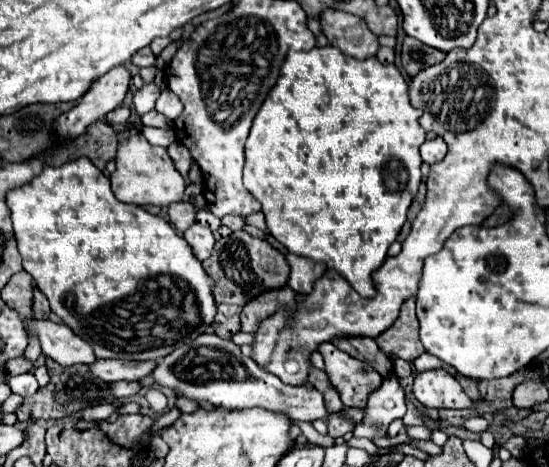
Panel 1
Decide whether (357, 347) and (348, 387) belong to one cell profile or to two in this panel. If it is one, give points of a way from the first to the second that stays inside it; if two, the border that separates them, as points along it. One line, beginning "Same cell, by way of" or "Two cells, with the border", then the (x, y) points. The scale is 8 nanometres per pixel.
Two cells, with the border (334, 343), (337, 348), (346, 352), (349, 356), (366, 362), (371, 368), (379, 372), (384, 379)

